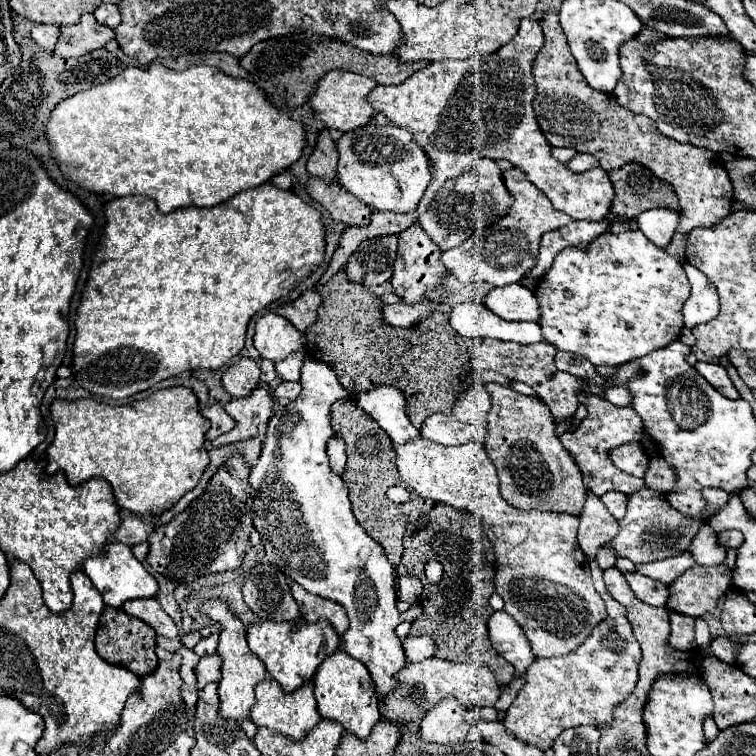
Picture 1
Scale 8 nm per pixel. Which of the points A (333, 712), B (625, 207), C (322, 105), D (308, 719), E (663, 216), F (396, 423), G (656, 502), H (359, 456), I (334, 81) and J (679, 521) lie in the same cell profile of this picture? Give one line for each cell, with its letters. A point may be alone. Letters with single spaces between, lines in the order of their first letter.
A
B
C I
D
E
F
G J
H

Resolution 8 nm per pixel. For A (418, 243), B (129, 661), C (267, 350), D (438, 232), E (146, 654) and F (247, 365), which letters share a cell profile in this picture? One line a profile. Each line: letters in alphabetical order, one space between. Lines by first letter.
A
B E
C
D
F

